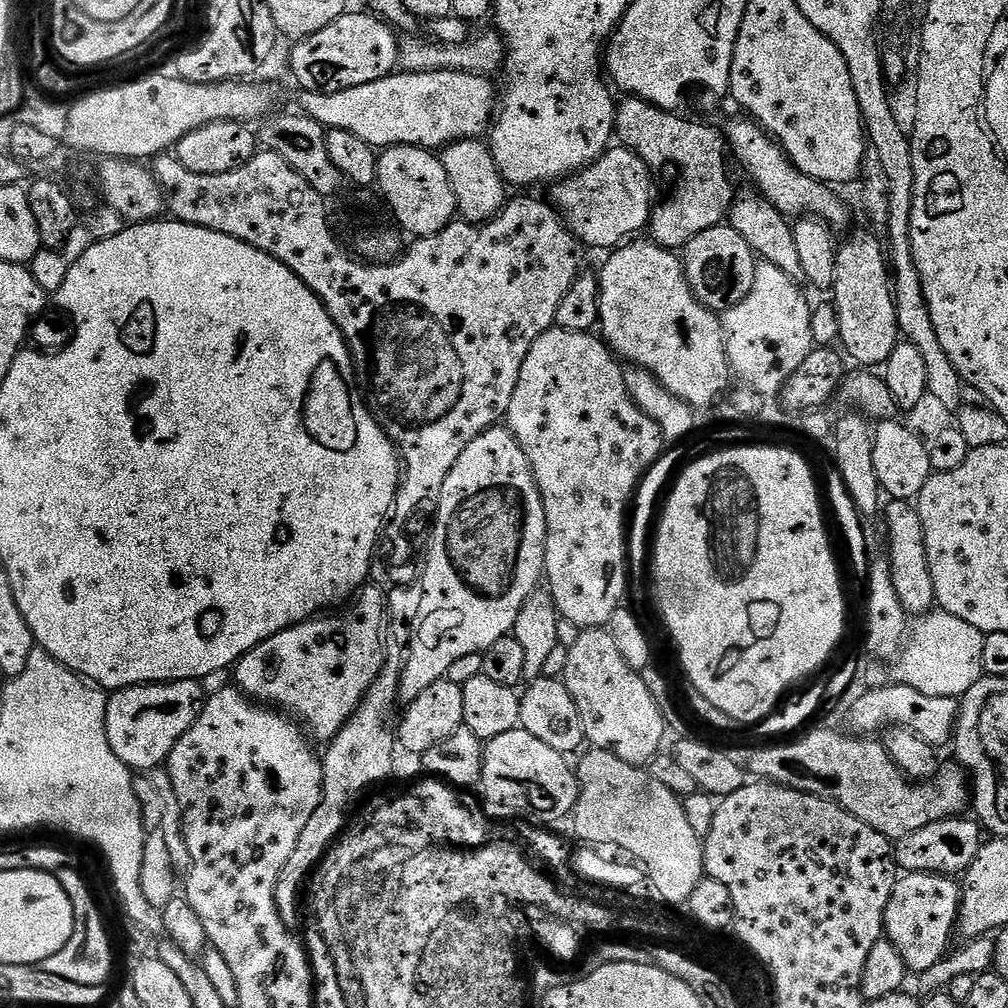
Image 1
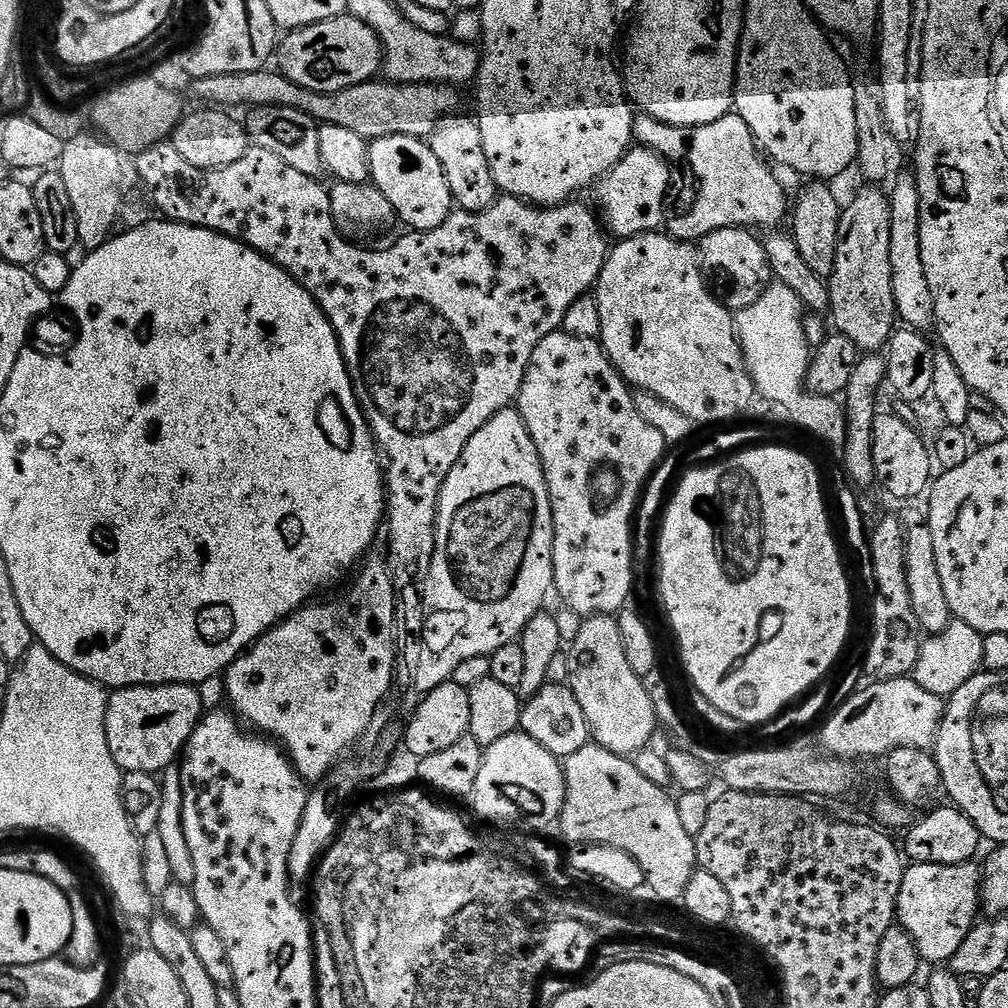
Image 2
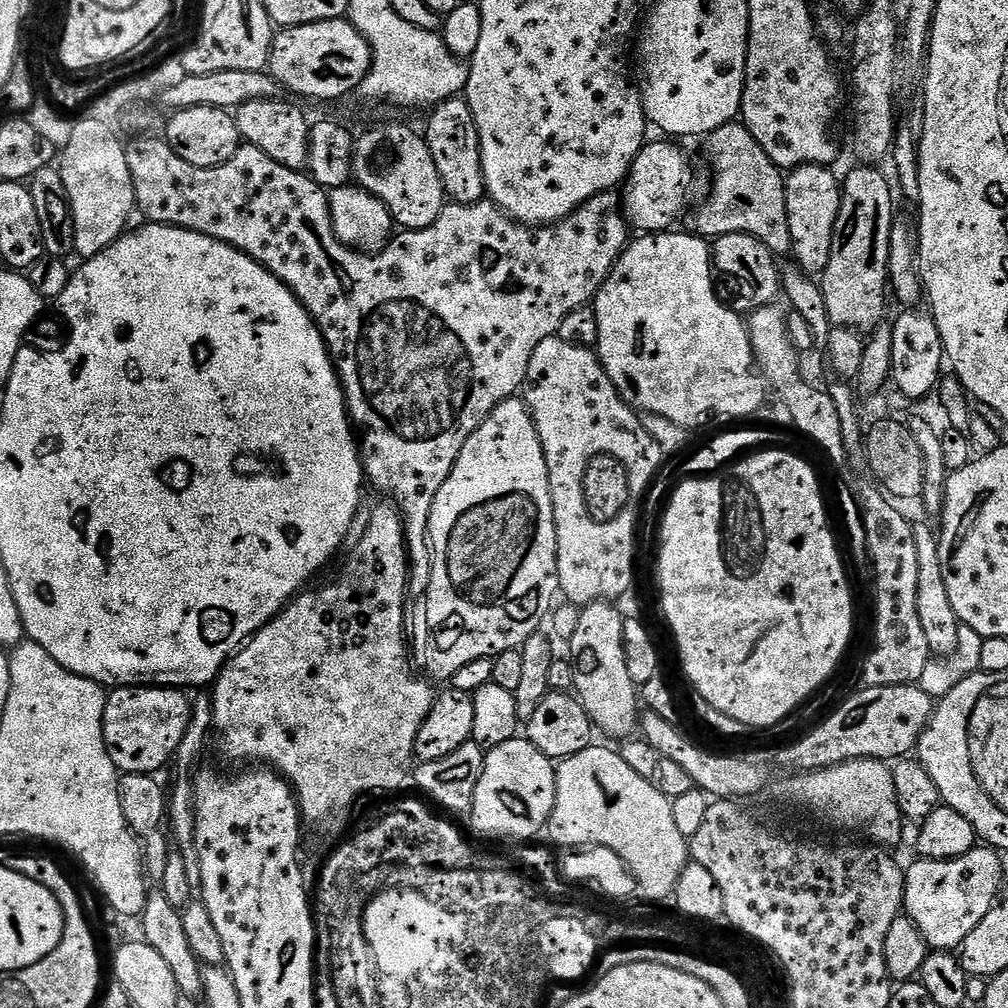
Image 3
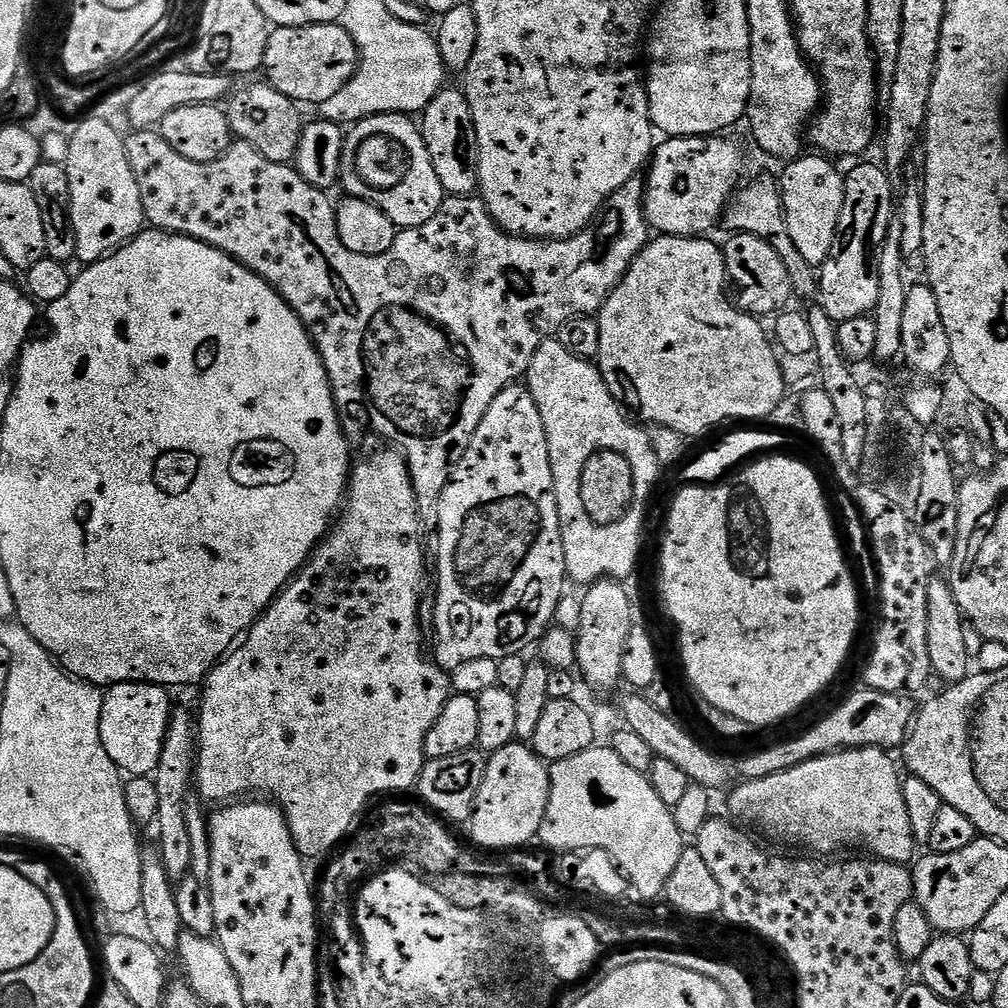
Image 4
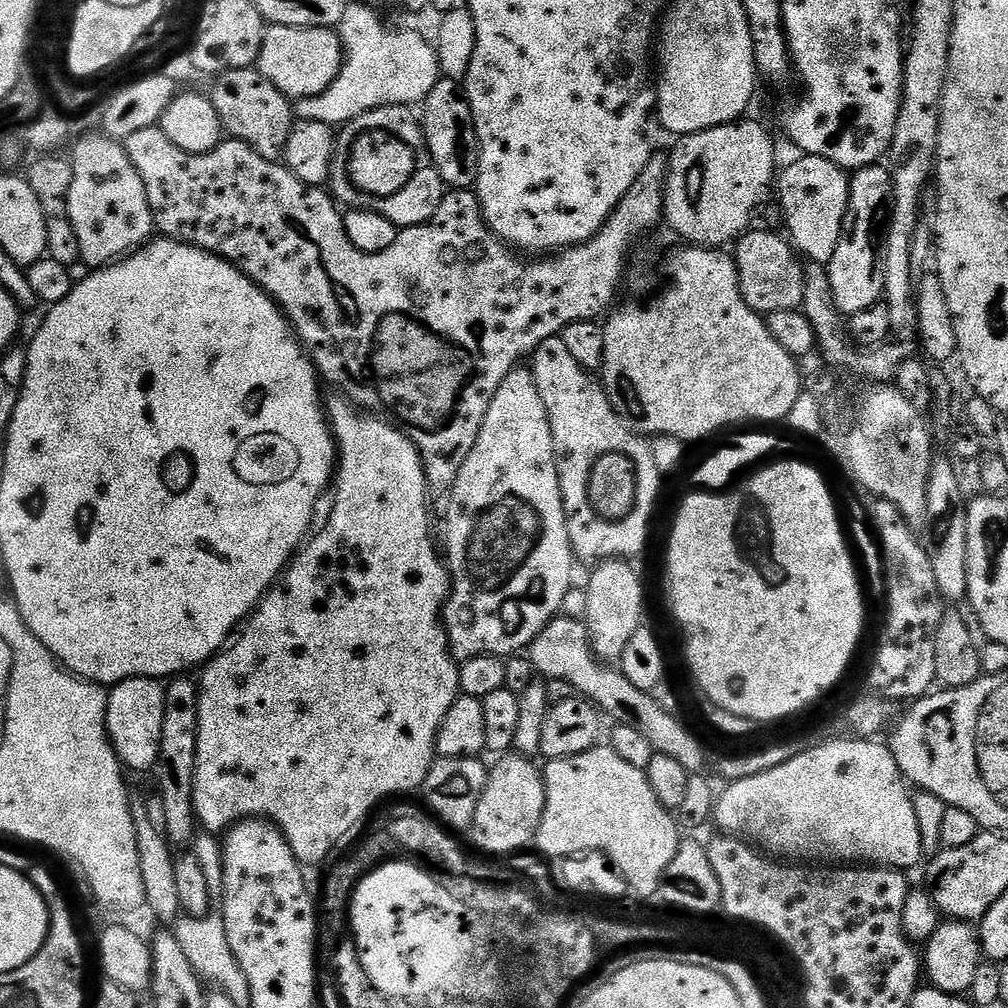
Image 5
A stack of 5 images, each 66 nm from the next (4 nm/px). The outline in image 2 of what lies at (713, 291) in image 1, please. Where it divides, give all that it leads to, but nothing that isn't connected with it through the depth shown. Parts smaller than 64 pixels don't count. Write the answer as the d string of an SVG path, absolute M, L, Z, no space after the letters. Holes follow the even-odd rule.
M727 228L726 230L714 230L714 234L706 234L698 242L698 255L700 258L700 267L713 281L729 280L732 285L728 288L728 300L726 304L733 313L740 312L743 308L755 303L764 292L766 285L773 279L772 267L768 265L766 252L761 237L756 237L755 231L746 228Z

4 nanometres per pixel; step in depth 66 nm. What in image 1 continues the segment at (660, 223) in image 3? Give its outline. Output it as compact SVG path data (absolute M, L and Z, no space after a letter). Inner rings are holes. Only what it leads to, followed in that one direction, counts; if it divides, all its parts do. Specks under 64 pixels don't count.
M612 146L594 163L553 183L550 200L581 245L612 250L647 229L654 207L652 183L653 174L638 154L623 146Z

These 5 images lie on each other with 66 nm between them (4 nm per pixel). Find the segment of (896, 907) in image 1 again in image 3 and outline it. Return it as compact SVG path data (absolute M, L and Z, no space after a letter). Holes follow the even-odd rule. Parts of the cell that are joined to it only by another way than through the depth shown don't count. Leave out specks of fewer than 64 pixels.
M977 846L971 848L966 855L957 860L925 860L916 858L912 865L907 865L904 874L904 907L903 911L912 919L914 926L918 926L922 938L929 949L956 950L960 943L990 914L990 910L1001 895L1000 883L1004 880L1004 864L1001 853L995 848Z

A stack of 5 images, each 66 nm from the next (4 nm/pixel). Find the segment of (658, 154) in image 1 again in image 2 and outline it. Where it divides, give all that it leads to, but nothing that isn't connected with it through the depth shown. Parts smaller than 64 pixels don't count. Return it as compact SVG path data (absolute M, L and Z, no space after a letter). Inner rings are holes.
M640 114L632 121L632 134L637 145L659 152L669 165L681 164L696 179L692 212L684 212L667 221L666 232L672 239L699 242L706 234L714 234L714 230L776 230L783 225L780 224L783 220L785 223L790 200L788 204L779 178L772 173L773 165L762 155L750 126L746 126L740 116L729 114L706 126L683 128Z

